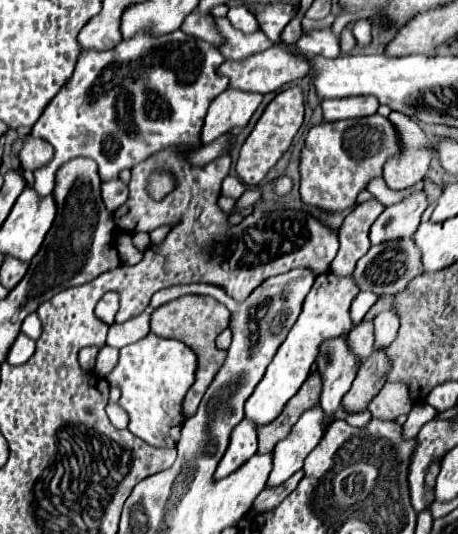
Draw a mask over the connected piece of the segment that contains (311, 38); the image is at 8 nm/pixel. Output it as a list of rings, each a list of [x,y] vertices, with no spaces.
[[[330,28],[304,32],[304,36],[296,42],[296,46],[298,46],[302,52],[308,52],[308,54],[340,56],[340,42],[338,42],[336,36],[330,32]]]

